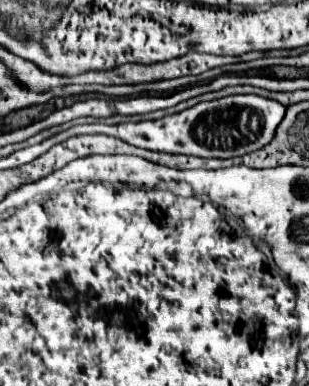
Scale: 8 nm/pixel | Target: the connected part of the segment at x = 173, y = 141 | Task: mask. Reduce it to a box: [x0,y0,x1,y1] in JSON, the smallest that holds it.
[81,95,285,157]

